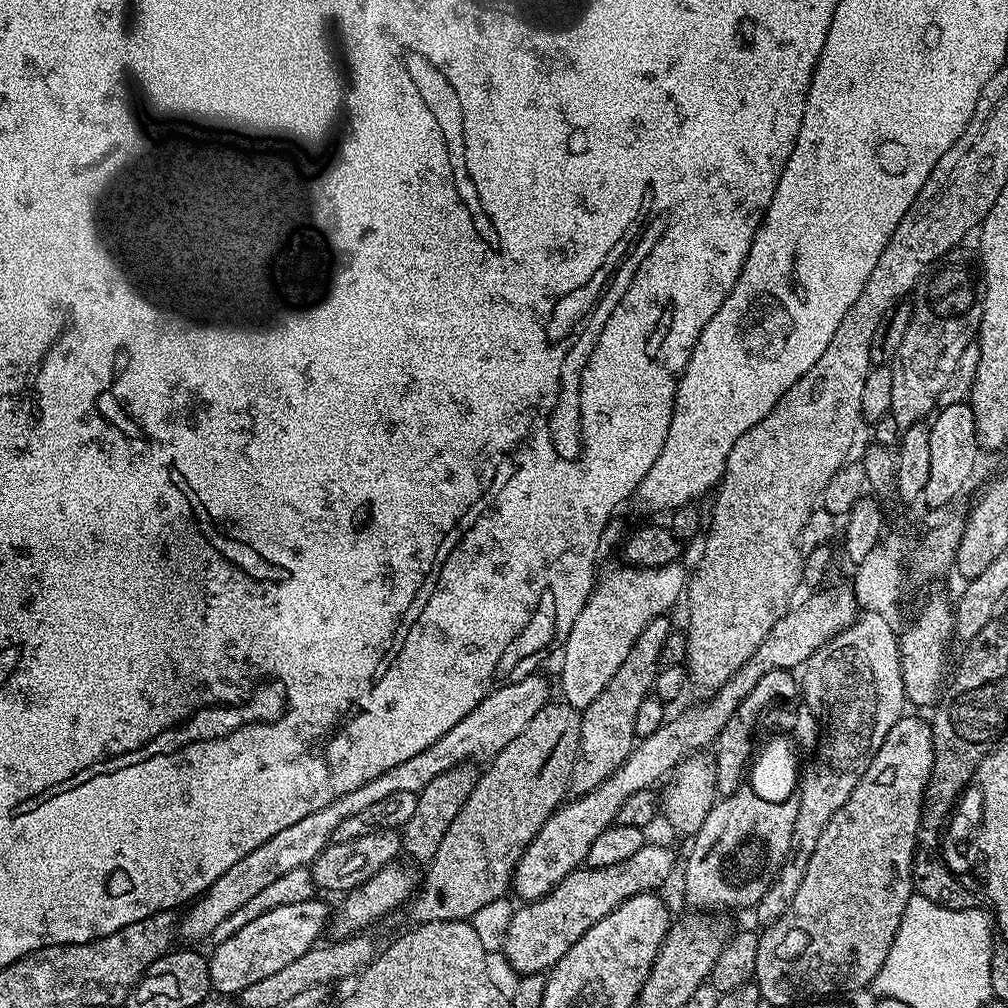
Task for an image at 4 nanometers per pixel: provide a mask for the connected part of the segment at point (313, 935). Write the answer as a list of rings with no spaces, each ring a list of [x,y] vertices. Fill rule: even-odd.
[[[313,898],[306,902],[294,902],[294,906],[278,906],[278,910],[270,910],[254,922],[246,922],[238,934],[230,934],[226,942],[215,945],[208,956],[208,969],[212,992],[225,997],[235,997],[246,986],[259,982],[276,971],[284,969],[289,962],[302,958],[311,948],[317,947],[324,927],[330,924],[330,912],[320,901]]]

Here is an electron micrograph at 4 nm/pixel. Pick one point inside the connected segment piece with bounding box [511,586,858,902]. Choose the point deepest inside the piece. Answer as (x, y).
(563, 845)

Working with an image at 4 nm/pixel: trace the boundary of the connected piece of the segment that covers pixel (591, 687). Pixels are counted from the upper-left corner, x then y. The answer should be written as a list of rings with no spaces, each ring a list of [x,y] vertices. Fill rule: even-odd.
[[[677,562],[665,568],[612,568],[595,581],[586,606],[582,606],[582,614],[574,618],[574,626],[562,642],[564,665],[558,681],[564,691],[563,703],[583,710],[602,694],[602,690],[606,690],[610,678],[618,674],[618,666],[626,662],[630,646],[638,642],[638,634],[642,634],[654,618],[671,613],[676,599],[685,595],[690,576],[687,571],[684,573],[682,565]]]

